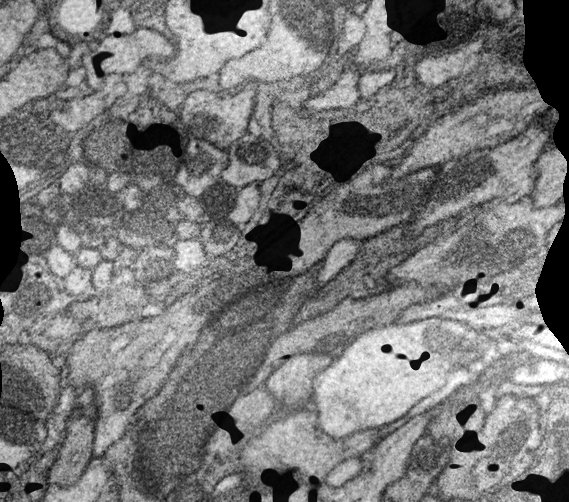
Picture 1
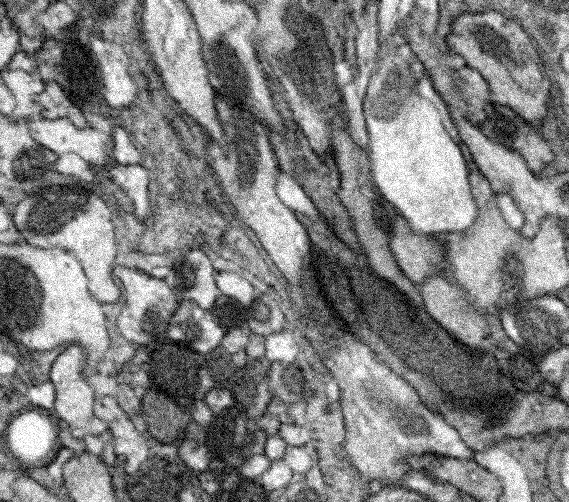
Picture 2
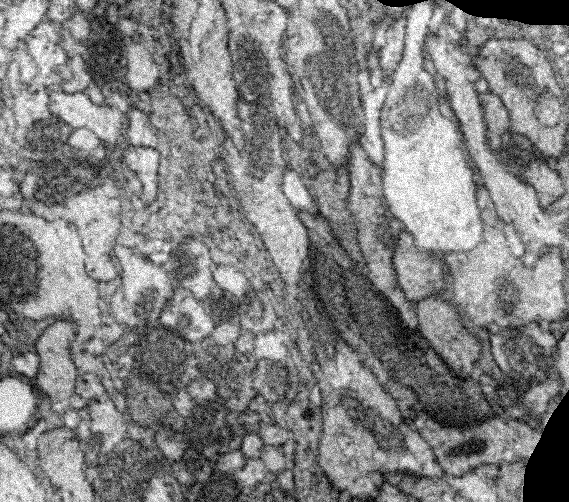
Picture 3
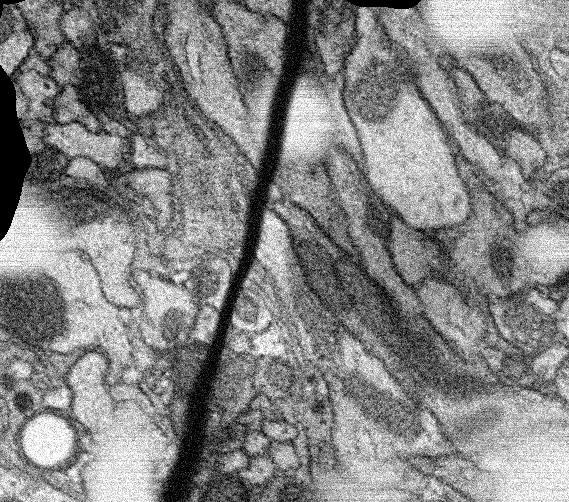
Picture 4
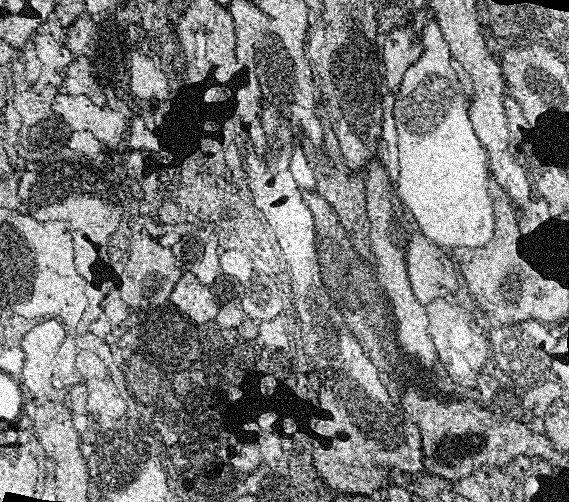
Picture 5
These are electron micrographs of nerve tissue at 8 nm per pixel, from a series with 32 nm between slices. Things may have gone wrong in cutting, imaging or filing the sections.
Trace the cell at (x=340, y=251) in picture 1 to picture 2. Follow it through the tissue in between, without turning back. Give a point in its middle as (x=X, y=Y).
(x=288, y=191)

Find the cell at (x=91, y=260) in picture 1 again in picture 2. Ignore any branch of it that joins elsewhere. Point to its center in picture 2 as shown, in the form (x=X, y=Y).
(x=276, y=447)

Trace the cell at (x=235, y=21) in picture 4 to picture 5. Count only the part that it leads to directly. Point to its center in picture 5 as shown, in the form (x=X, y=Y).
(x=279, y=28)

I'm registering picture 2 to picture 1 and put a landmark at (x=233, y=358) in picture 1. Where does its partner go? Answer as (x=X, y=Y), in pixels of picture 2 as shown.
(x=387, y=311)

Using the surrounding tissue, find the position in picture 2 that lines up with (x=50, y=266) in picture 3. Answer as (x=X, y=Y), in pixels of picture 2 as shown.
(x=54, y=295)

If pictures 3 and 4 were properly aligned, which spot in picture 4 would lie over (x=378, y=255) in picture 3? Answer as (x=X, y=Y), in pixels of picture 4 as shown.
(x=369, y=241)

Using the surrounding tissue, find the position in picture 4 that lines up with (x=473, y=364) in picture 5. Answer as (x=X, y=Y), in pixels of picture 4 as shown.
(x=477, y=339)

